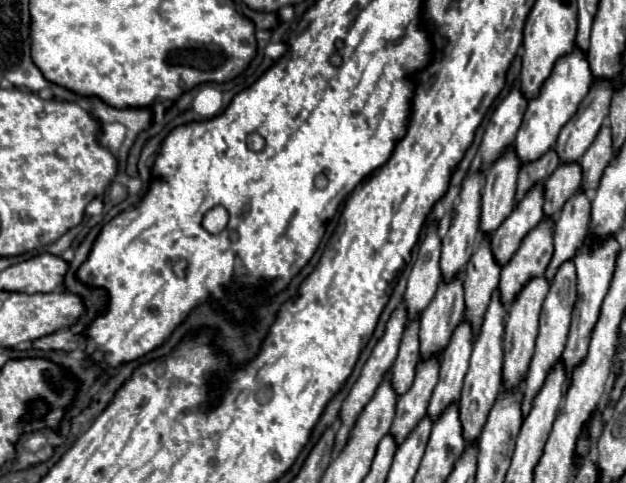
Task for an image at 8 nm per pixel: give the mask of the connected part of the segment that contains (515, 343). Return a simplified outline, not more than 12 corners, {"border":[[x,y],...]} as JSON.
{"border":[[533,277],[509,305],[503,337],[503,381],[525,377],[549,291]]}

